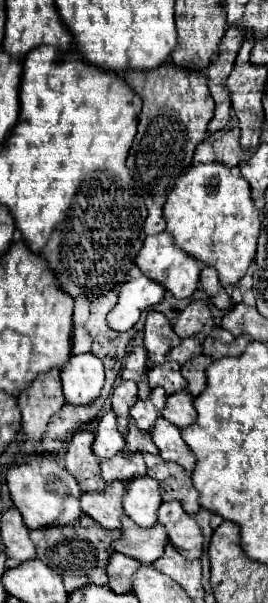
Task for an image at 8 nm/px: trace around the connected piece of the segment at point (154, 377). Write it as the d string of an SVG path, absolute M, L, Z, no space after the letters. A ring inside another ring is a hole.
M164 362L162 366L154 366L148 372L148 382L150 382L150 388L162 386L162 388L166 388L168 394L186 388L186 380L180 374L178 362Z

